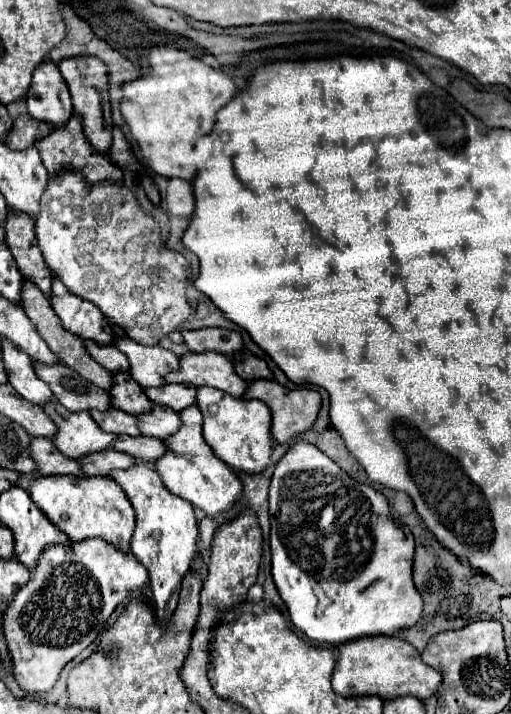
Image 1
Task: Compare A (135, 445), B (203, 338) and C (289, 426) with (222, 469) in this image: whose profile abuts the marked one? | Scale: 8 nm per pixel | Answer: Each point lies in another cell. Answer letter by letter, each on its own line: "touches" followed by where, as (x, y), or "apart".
A: touches (162, 454)
B: apart
C: apart

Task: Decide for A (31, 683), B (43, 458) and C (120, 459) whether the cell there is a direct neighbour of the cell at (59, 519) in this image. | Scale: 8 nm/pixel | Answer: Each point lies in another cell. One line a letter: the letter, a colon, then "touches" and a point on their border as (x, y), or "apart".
A: touches (103, 540)
B: touches (62, 474)
C: touches (96, 475)

